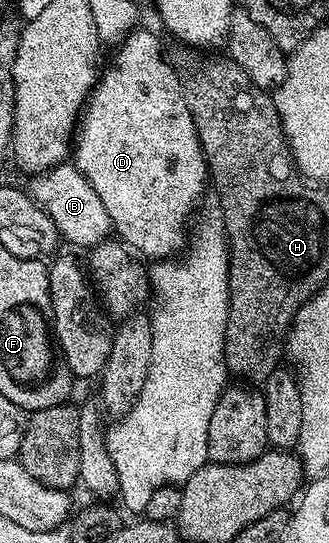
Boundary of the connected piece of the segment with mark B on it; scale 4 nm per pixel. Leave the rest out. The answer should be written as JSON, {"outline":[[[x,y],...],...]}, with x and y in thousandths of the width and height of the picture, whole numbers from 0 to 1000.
{"outline":[[[219,298],[182,300],[176,308],[103,320],[91,330],[100,331],[82,341],[85,355],[149,394],[155,407],[167,407],[173,425],[201,449],[280,459],[334,438],[347,414],[325,385],[313,381],[313,370],[301,370],[301,355],[277,348],[264,326],[252,326]]]}

